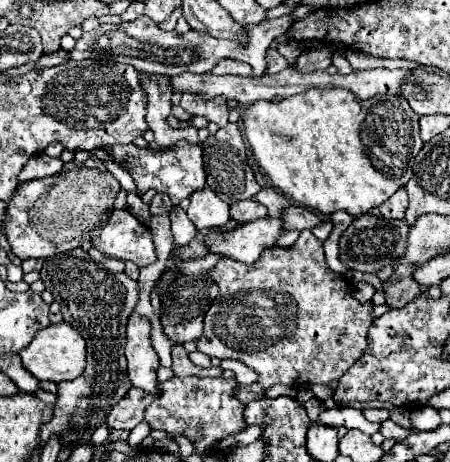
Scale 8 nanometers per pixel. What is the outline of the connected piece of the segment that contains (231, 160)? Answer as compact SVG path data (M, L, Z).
M228 123L226 127L218 129L216 135L210 135L204 143L204 169L206 169L206 185L222 197L222 201L226 203L234 203L234 201L242 201L242 199L252 199L262 187L256 183L254 173L248 165L246 159L246 145L242 141L240 129L236 123Z

